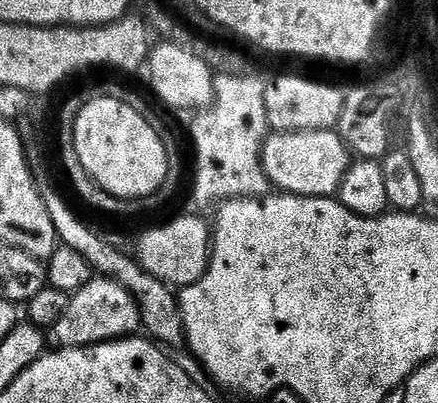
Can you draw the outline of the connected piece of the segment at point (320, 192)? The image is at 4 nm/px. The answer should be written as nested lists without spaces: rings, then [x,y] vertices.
[[[335,129],[280,131],[268,134],[263,140],[263,168],[272,188],[289,195],[307,195],[310,199],[334,196],[352,162],[351,152]]]

